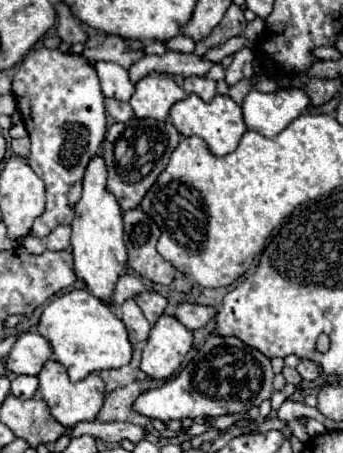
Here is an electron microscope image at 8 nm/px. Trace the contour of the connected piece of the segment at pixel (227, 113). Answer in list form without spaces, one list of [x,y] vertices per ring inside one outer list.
[[[190,95],[184,101],[178,101],[172,105],[172,125],[182,133],[182,135],[198,135],[202,137],[214,155],[226,155],[232,153],[238,147],[238,141],[246,133],[246,123],[242,117],[240,105],[228,97],[228,95],[216,95],[210,103],[204,103],[200,97]]]

